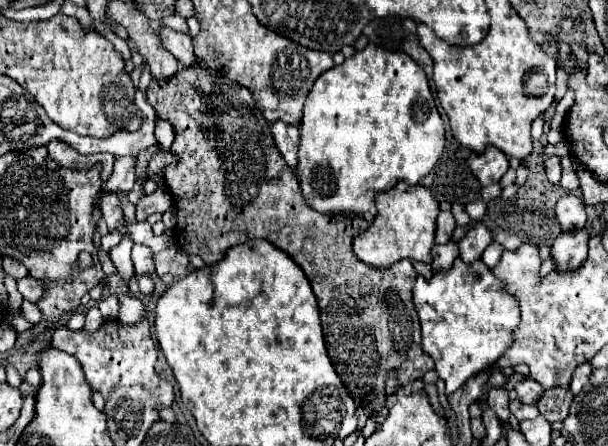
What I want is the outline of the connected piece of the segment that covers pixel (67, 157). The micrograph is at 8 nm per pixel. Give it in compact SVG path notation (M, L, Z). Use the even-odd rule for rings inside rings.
M63 141L49 143L47 151L49 151L49 157L53 161L57 161L61 167L69 167L69 169L77 169L77 171L87 171L87 169L91 169L99 161L99 155L91 155L91 157L79 155L77 151L73 151Z

